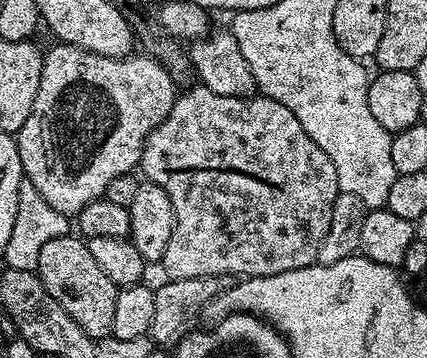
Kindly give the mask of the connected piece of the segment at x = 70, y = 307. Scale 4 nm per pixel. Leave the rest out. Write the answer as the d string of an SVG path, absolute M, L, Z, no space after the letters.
M66 235L50 239L39 254L35 270L37 277L47 287L47 295L79 323L87 336L100 339L112 334L111 322L115 319L115 299L119 286L111 283L107 275L95 263L88 244L80 236Z

